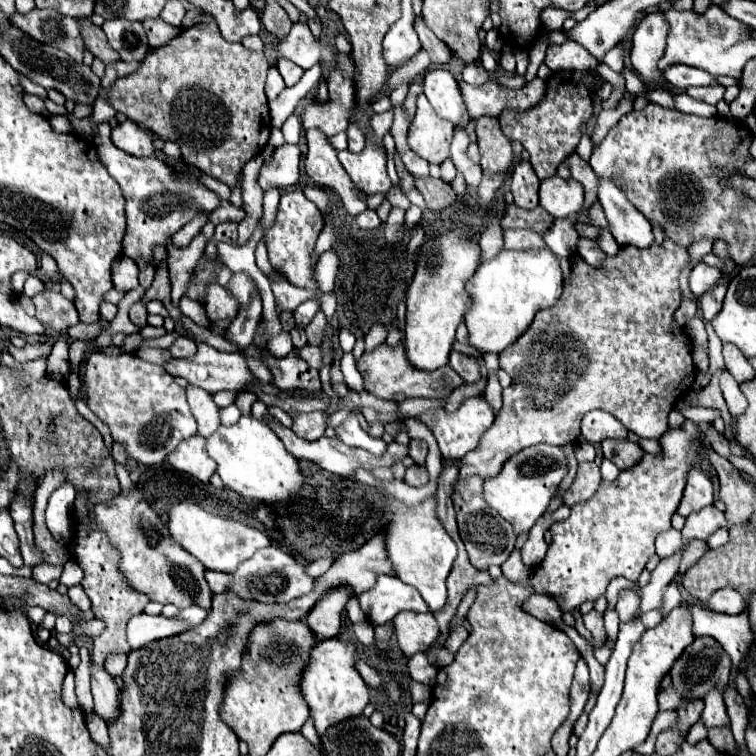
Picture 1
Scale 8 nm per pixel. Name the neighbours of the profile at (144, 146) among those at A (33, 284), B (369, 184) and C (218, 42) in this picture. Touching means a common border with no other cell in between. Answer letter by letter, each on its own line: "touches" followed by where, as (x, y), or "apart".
A: apart
B: apart
C: touches (138, 125)

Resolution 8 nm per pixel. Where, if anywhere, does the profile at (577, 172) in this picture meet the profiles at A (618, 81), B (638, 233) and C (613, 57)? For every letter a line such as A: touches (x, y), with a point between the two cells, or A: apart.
A: apart
B: touches (596, 189)
C: apart

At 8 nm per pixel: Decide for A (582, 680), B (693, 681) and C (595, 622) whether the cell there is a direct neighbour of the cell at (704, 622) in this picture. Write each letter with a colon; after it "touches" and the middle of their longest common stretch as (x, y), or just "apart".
A: apart
B: touches (723, 651)
C: apart

